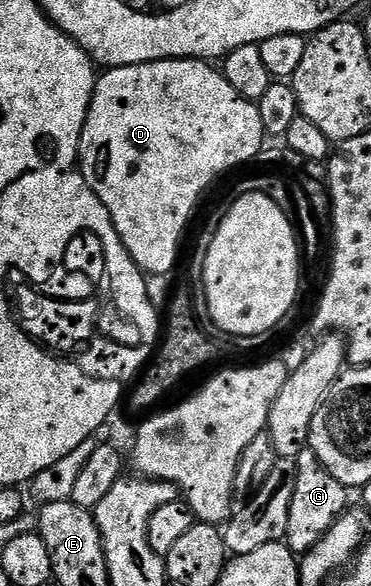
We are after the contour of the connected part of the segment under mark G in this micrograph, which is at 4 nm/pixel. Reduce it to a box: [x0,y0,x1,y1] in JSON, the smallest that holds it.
[284,447,350,554]

